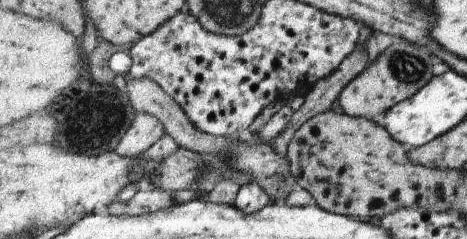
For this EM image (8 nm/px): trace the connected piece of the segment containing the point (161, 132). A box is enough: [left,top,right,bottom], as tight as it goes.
[116,113,166,157]

